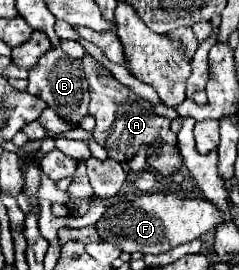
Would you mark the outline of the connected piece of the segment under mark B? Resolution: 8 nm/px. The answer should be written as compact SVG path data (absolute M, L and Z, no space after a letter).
M51 48L49 52L45 52L39 58L39 62L29 70L27 82L29 82L27 92L37 98L43 98L49 104L49 108L53 108L67 122L77 126L81 122L81 118L87 114L89 90L87 90L83 64L81 64L81 60L69 58L61 48Z

